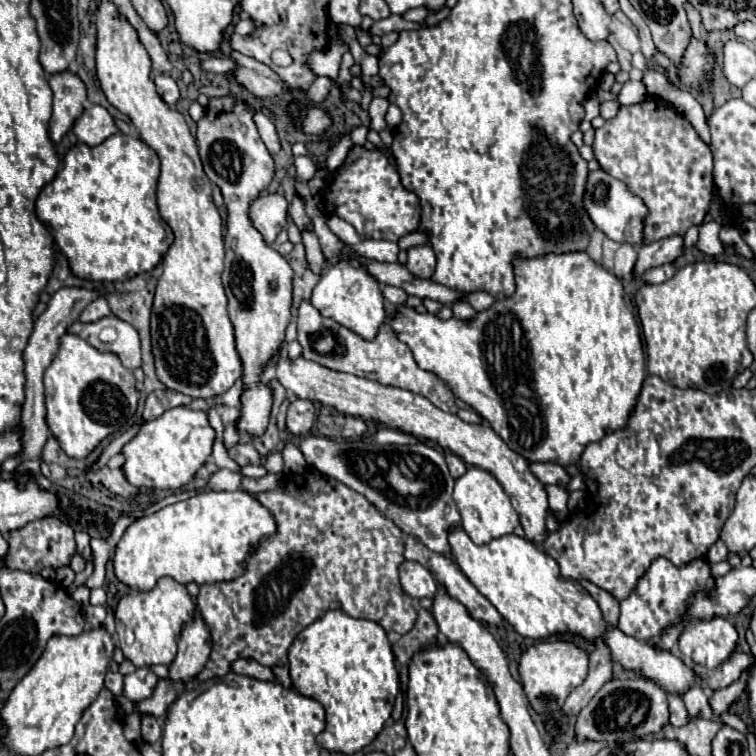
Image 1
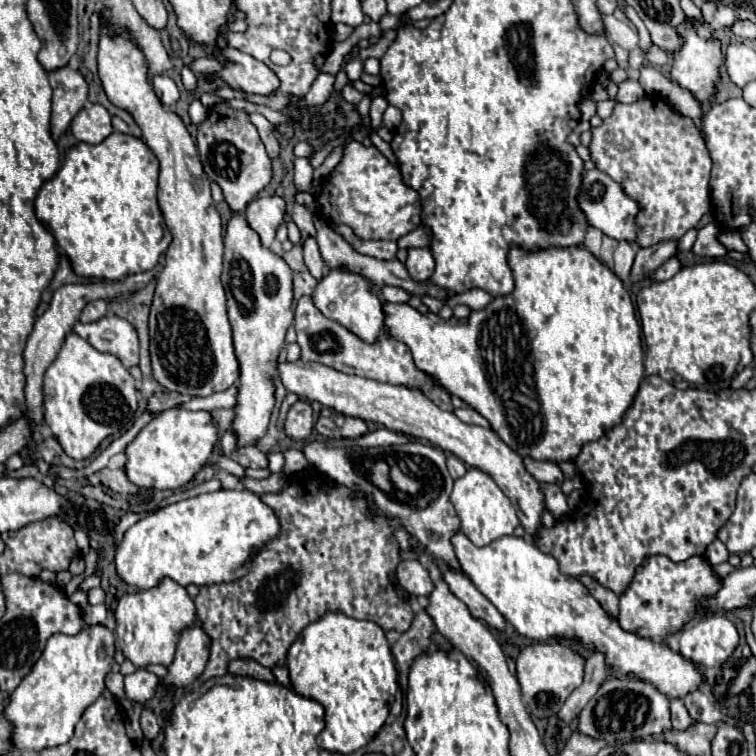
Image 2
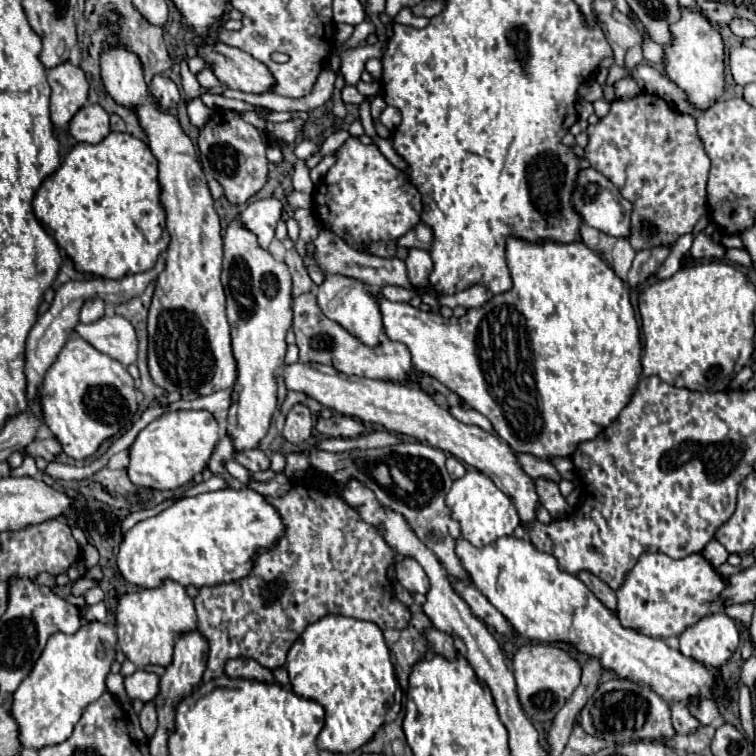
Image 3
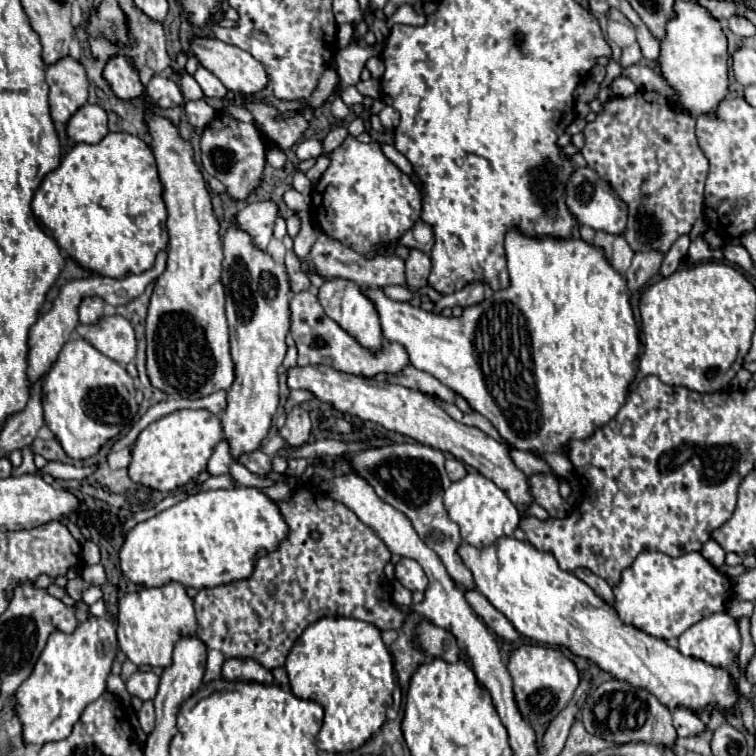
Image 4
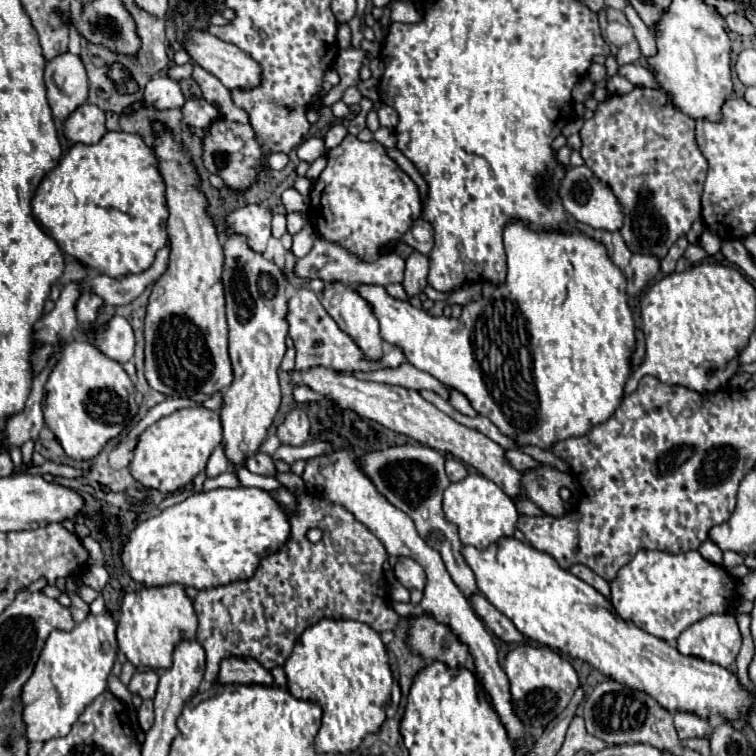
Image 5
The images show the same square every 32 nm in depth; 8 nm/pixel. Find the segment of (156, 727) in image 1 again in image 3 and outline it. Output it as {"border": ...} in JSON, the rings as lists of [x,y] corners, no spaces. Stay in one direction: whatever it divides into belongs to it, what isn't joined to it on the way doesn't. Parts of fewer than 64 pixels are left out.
{"border":[[[146,702],[144,708],[142,708],[142,712],[140,712],[140,726],[142,726],[144,734],[152,736],[154,730],[156,730],[156,724],[158,724],[156,722],[156,710],[154,710],[154,706],[150,702]]]}

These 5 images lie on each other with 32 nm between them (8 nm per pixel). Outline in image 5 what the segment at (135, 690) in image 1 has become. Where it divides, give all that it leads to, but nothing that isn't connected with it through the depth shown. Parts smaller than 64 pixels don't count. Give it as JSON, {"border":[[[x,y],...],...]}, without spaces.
{"border":[[[154,670],[136,672],[128,684],[128,690],[134,694],[140,694],[142,698],[154,698],[158,686],[158,674]]]}

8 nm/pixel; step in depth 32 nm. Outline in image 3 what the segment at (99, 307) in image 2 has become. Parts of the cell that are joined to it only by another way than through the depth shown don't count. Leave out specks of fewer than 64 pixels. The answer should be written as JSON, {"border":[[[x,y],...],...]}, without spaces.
{"border":[[[94,298],[94,300],[84,302],[84,306],[80,310],[80,322],[82,324],[92,324],[102,316],[104,316],[104,300],[102,298]]]}

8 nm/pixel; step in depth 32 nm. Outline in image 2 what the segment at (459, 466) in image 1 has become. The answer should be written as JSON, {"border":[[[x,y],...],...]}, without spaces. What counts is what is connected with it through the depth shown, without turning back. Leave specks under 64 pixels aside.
{"border":[[[452,454],[447,455],[446,465],[454,480],[460,478],[460,476],[464,476],[464,472],[466,472],[466,468],[464,468],[462,460],[456,458],[456,456],[452,456]]]}

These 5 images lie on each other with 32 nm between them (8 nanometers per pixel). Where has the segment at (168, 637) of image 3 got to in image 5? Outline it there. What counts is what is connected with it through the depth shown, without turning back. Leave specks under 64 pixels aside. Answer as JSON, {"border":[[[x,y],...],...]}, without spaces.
{"border":[[[168,584],[168,586],[154,586],[142,588],[136,592],[128,592],[122,600],[118,620],[118,648],[126,654],[128,662],[134,666],[146,666],[156,670],[166,670],[172,666],[172,652],[174,646],[182,640],[196,638],[196,614],[192,608],[192,600],[186,596],[184,586]]]}

